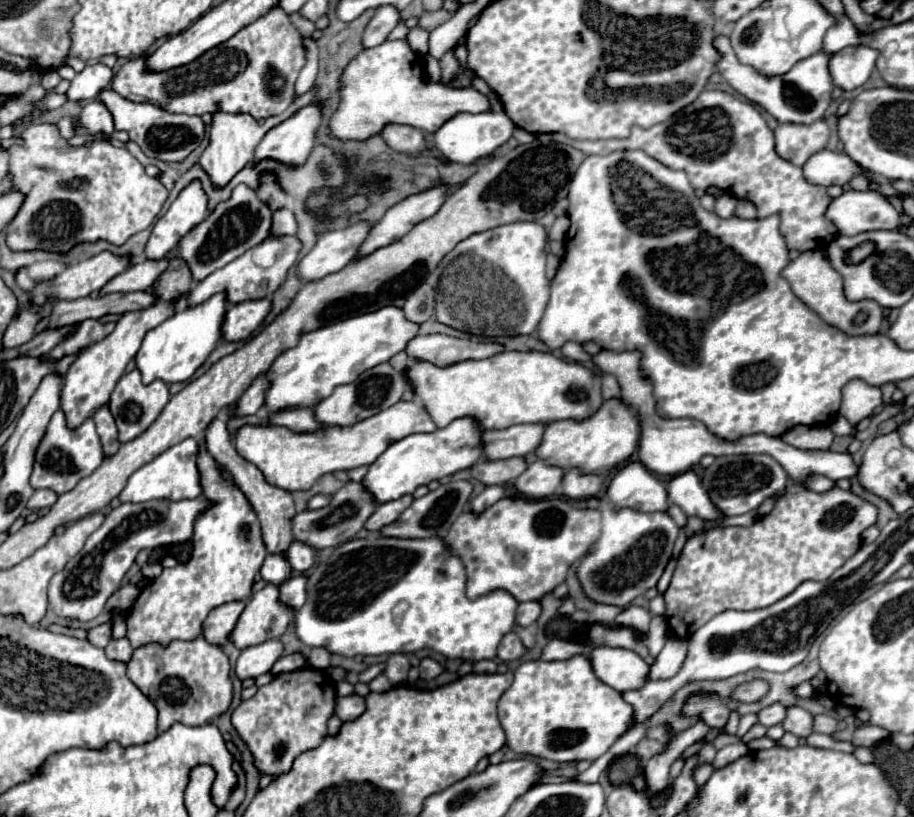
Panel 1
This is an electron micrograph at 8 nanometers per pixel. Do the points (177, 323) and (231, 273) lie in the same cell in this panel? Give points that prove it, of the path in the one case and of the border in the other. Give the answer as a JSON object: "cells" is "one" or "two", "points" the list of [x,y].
{"cells":"two","points":[[185,302],[194,306],[194,304],[203,303],[203,301],[210,299],[217,293],[225,292],[228,295],[230,304]]}

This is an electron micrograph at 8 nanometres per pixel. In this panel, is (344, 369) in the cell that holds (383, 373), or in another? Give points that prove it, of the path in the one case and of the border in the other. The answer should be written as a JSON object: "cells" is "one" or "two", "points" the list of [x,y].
{"cells":"two","points":[[311,409],[315,403],[332,395],[337,387],[352,383],[358,379],[361,373],[368,371],[379,363],[389,362]]}

